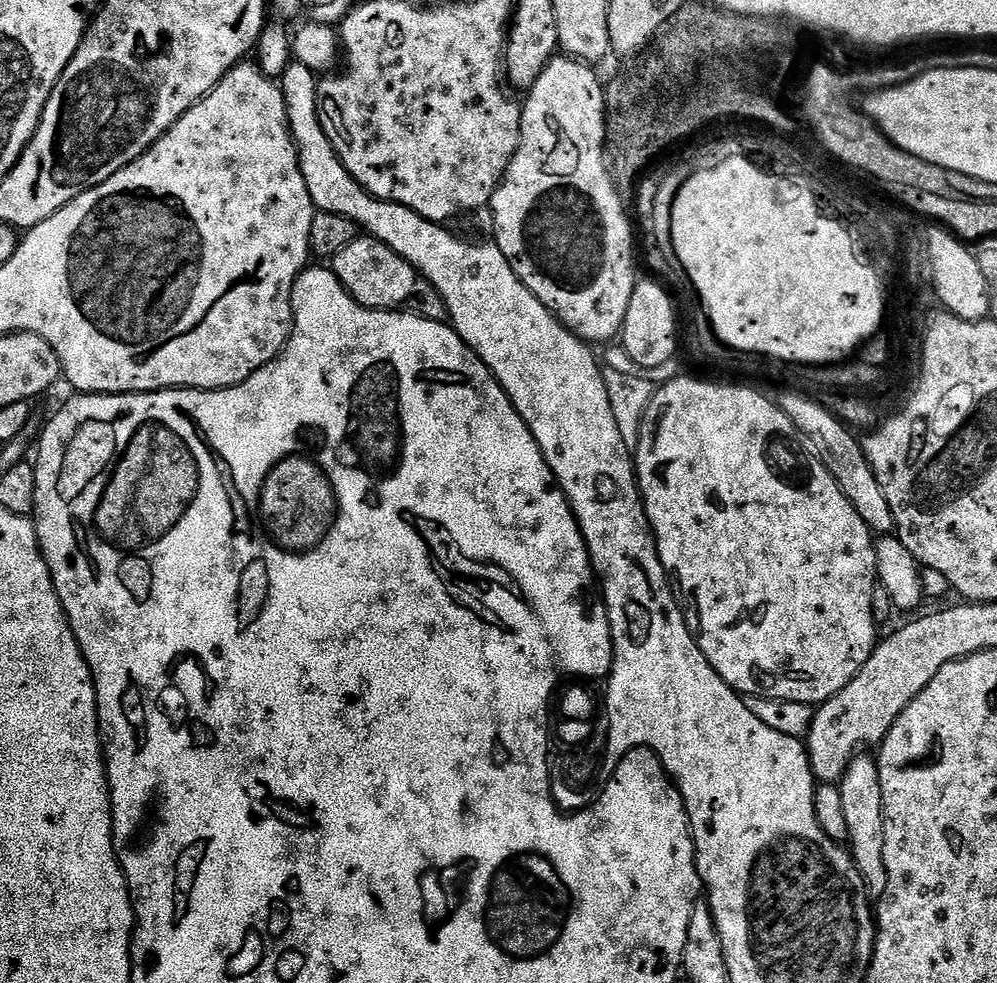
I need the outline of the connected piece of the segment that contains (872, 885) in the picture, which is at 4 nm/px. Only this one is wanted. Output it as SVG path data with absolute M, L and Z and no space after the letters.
M858 754L848 764L843 780L838 784L848 831L847 847L862 874L868 895L878 898L886 890L886 818L882 806L880 766L868 754Z

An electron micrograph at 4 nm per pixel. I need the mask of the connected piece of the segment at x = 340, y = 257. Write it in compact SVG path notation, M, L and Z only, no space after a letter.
M367 234L357 235L346 250L331 257L330 267L338 282L362 306L379 312L410 312L414 316L425 316L427 320L448 320L448 311L432 283L406 258L402 258L386 242Z

